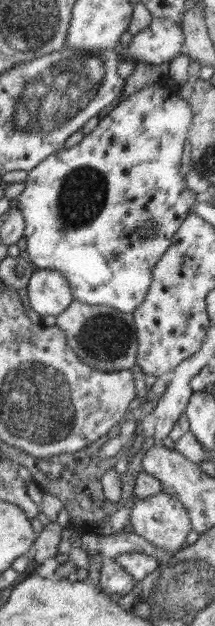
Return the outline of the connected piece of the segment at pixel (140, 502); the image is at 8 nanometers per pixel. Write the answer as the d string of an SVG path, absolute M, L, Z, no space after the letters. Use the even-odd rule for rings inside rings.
M165 492L154 494L149 498L135 498L131 507L130 523L133 534L145 538L153 546L161 550L180 550L184 546L188 534L193 530L187 509L181 501Z

